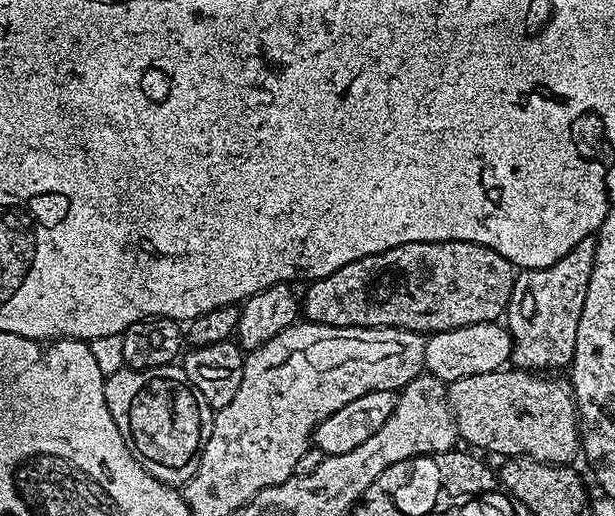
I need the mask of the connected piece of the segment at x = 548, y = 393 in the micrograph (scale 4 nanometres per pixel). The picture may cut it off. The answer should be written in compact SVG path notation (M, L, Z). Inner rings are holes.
M502 367L494 373L467 375L463 379L448 382L449 407L457 424L458 438L474 450L486 449L498 453L501 459L529 457L543 464L568 466L579 457L581 434L577 419L577 404L573 387L568 380L561 381L557 375L542 375L537 371Z

